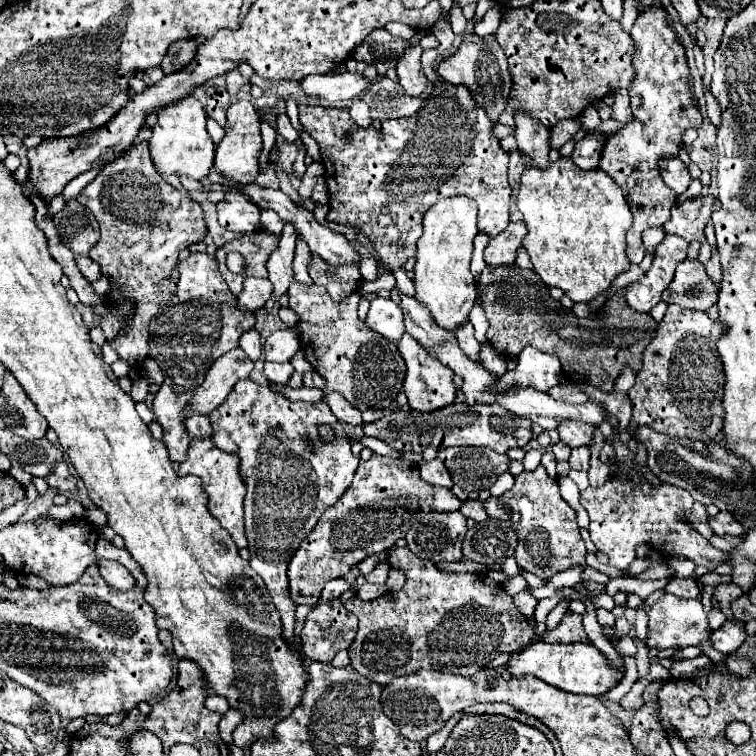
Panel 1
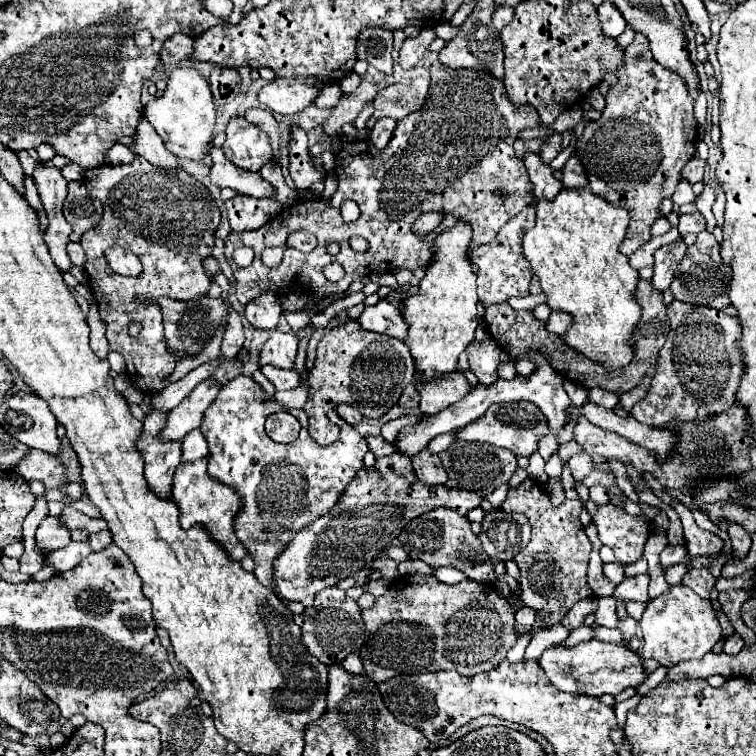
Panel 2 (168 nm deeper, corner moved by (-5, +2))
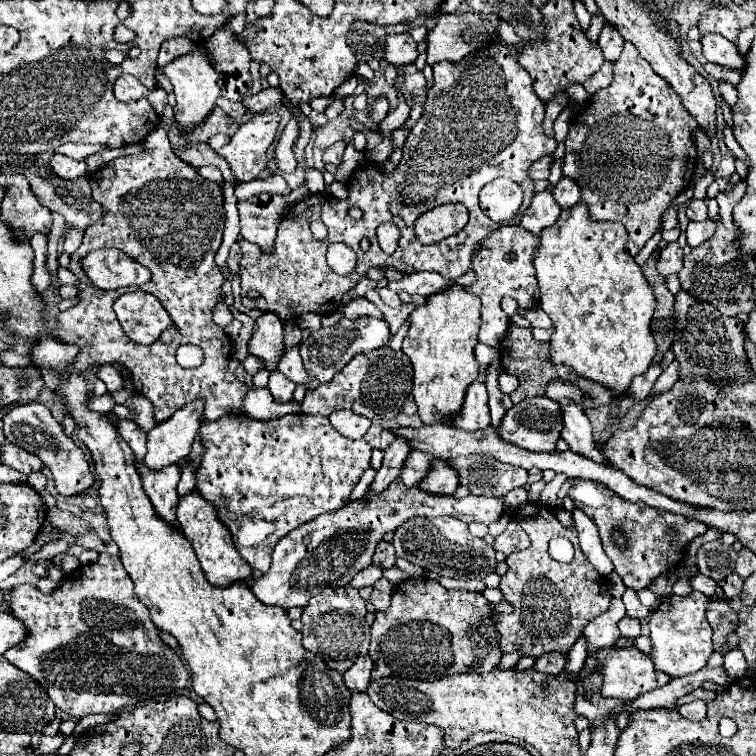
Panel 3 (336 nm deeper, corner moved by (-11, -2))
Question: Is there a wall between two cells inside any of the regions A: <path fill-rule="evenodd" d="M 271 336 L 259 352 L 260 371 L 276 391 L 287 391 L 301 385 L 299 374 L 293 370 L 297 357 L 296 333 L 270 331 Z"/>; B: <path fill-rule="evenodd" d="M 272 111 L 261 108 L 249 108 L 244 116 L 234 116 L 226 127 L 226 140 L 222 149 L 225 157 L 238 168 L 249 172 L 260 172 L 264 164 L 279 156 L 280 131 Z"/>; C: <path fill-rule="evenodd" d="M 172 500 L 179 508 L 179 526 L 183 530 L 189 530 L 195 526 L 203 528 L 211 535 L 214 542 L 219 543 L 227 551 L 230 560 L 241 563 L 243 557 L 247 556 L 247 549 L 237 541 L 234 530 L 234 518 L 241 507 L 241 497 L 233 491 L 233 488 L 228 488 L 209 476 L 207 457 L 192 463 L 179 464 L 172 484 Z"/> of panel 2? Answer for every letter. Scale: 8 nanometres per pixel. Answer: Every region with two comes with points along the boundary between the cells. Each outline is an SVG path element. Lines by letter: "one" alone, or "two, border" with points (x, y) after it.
A: two, border (261, 367), (265, 364), (270, 364), (276, 367), (292, 369)
B: two, border (244, 116), (248, 121), (256, 124), (265, 132), (275, 157)
C: one

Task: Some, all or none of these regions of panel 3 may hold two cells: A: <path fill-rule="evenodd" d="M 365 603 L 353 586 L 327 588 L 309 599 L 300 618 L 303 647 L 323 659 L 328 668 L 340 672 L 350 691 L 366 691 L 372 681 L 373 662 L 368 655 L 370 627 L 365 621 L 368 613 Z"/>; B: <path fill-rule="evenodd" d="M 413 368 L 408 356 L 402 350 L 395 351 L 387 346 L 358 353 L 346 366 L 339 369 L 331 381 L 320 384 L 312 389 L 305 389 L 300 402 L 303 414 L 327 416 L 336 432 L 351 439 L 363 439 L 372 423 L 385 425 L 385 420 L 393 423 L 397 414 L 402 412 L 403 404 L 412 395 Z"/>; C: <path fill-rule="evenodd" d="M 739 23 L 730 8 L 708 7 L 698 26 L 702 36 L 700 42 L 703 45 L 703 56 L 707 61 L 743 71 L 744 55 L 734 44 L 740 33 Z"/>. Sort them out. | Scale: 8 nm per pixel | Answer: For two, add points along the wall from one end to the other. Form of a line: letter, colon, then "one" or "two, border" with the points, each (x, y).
A: two, border (367, 655), (361, 655), (343, 674)
B: two, border (327, 416), (333, 411), (345, 408), (367, 417), (372, 422)
C: two, border (702, 37), (706, 33), (715, 32), (733, 43)

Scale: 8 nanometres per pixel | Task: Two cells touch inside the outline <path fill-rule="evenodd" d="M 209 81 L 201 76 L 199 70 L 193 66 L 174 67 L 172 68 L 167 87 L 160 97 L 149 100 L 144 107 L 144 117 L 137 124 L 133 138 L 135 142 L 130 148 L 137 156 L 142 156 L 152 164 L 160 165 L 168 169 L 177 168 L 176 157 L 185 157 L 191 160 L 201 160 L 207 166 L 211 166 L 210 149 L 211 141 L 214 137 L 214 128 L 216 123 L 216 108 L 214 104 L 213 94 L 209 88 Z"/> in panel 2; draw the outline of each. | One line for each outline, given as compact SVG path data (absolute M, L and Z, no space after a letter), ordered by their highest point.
M193 66L172 68L167 87L160 97L149 100L144 107L144 117L155 128L158 136L171 154L191 160L201 160L211 166L210 149L214 137L216 108L209 81Z
M142 117L135 133L133 133L135 142L130 148L137 156L142 156L152 164L160 165L168 169L177 168L177 159L165 148L163 141L155 132L155 128L149 124L149 121Z

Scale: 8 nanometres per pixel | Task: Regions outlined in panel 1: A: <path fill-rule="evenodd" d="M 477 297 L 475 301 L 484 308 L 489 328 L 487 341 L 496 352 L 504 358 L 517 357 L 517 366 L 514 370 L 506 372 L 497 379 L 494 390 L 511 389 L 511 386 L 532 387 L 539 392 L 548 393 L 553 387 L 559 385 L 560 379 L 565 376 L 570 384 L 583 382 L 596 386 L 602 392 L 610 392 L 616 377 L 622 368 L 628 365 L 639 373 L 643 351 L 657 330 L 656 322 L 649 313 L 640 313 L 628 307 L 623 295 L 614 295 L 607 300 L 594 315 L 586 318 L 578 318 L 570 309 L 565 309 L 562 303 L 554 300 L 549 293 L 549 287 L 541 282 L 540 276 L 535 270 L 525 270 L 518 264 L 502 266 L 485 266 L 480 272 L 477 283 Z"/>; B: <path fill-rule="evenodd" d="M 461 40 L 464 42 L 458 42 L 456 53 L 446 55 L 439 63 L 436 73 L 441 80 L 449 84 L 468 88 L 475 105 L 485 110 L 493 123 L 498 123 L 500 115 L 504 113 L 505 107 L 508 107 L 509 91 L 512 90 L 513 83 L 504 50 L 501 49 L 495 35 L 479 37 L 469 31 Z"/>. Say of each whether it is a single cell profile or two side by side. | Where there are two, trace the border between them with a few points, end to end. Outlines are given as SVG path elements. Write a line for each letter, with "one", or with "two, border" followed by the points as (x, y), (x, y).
A: two, border (517, 357), (527, 345), (551, 352), (558, 358), (563, 375)
B: one

